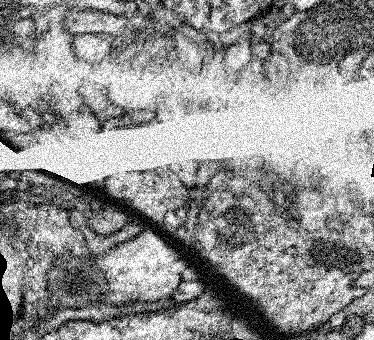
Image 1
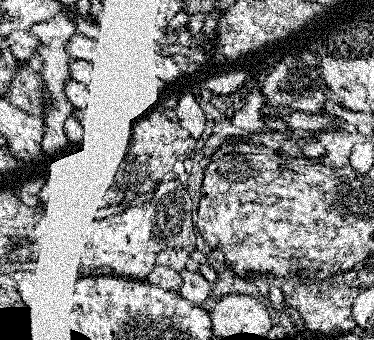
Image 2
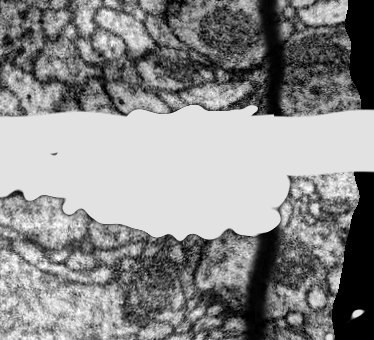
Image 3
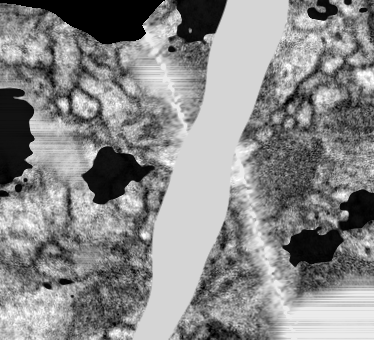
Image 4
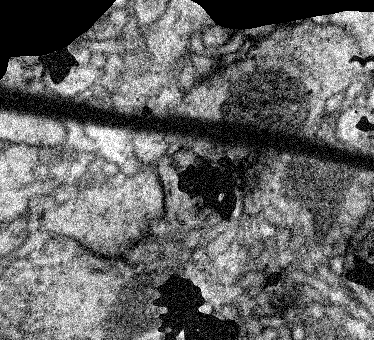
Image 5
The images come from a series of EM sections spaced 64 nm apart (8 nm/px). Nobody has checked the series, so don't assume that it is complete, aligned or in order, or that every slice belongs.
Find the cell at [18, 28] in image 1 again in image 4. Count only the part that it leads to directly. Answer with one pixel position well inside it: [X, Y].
[39, 93]

